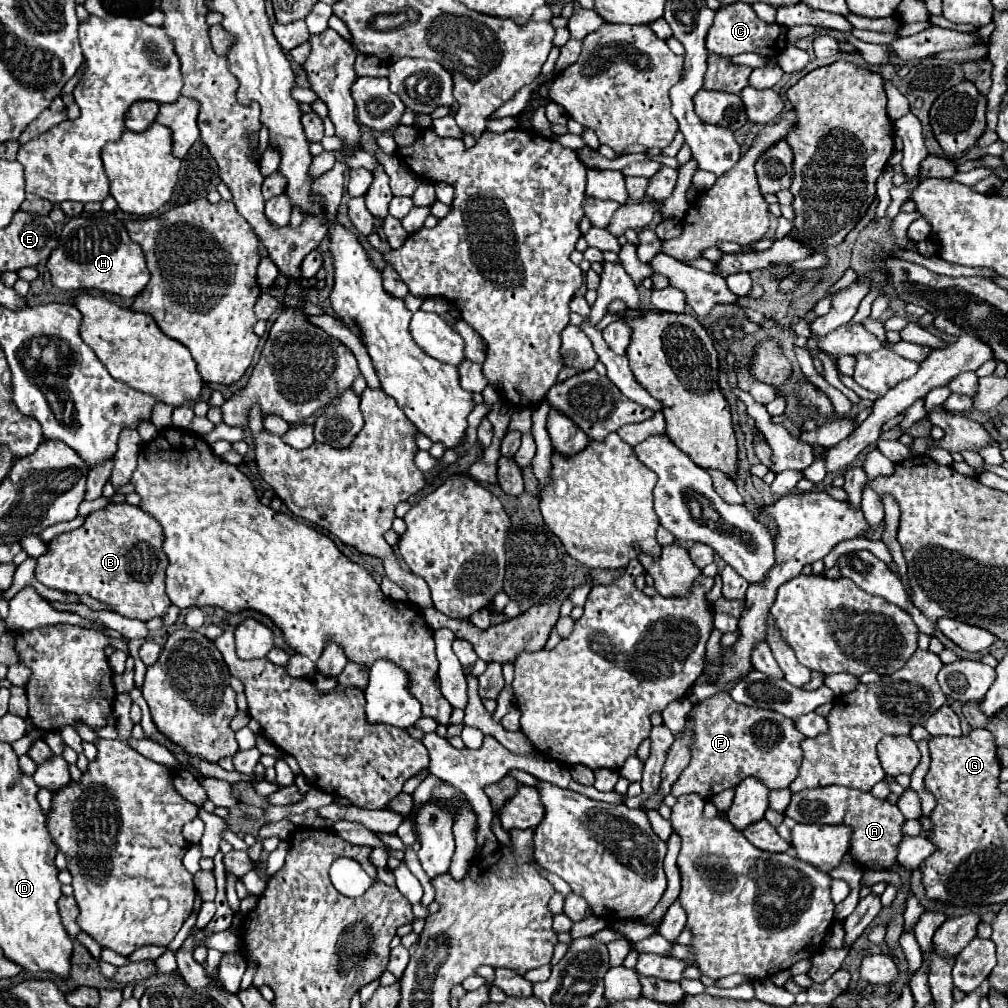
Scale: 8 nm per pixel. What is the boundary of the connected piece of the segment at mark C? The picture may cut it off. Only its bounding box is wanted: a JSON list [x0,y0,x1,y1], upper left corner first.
[706,2,778,58]

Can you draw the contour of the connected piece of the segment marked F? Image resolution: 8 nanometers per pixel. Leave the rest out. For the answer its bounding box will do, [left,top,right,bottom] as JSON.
[672,694,804,800]

